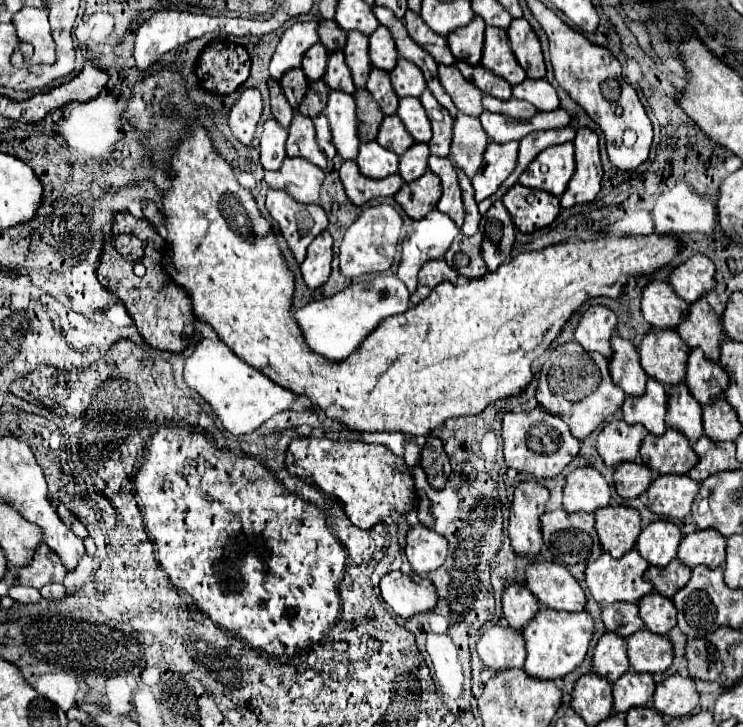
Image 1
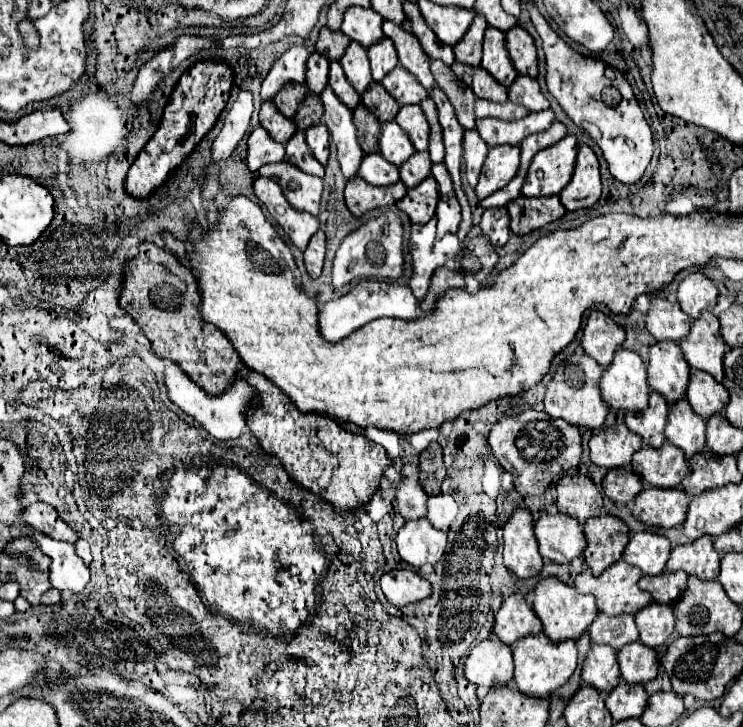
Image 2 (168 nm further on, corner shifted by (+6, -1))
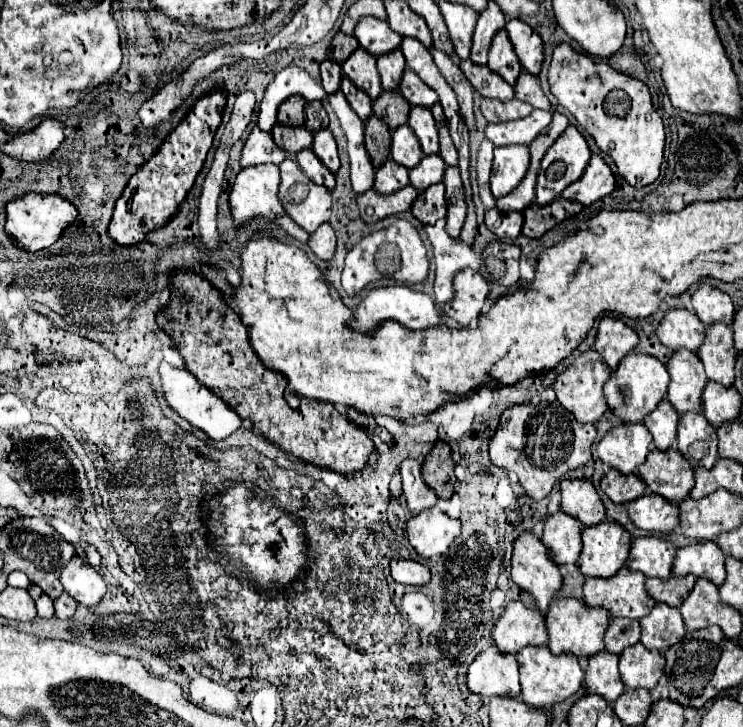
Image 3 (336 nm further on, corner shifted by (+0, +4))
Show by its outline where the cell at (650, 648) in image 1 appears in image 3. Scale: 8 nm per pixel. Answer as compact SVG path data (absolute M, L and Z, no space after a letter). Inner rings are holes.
M640 642L620 654L620 676L628 688L652 690L664 672L664 656Z

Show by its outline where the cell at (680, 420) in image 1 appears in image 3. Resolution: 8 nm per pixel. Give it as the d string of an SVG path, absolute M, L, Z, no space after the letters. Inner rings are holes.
M686 412L680 416L676 448L694 468L714 466L718 458L716 430L710 426L702 412Z

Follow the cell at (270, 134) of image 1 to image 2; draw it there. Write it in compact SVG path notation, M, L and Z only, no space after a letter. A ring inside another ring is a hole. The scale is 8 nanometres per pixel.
M256 127L248 137L248 155L246 165L252 173L256 173L262 165L278 163L284 159L284 145L276 143L264 127Z

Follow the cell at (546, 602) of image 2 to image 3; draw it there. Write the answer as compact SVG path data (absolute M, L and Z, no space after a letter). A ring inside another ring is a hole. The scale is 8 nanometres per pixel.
M560 598L552 600L548 614L546 614L546 628L550 642L548 646L552 652L562 654L562 652L572 652L576 656L592 656L600 650L604 650L604 632L610 622L610 614L604 608L594 608L586 606L586 602L578 598Z

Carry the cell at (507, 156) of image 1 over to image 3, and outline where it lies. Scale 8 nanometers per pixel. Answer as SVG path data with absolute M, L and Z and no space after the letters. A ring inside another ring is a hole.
M510 146L510 148L494 148L494 164L492 164L492 178L490 188L494 198L500 198L508 194L512 188L516 188L530 162L528 146Z

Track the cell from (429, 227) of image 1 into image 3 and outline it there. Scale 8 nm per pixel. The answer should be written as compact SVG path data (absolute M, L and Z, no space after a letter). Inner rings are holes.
M438 220L436 224L428 224L424 230L428 240L434 248L434 264L436 264L436 278L434 278L434 300L444 304L452 300L452 276L454 272L478 264L472 248L456 238L450 238L444 230L446 220Z

